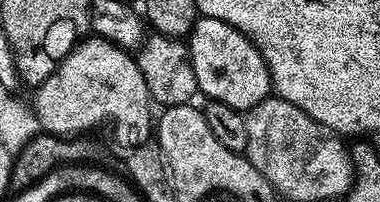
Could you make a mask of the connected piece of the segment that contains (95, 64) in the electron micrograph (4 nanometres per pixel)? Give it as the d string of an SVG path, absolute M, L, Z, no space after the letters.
M98 36L84 37L76 41L75 46L59 62L61 72L53 80L46 79L45 88L41 94L33 94L33 109L40 127L46 133L60 136L79 136L98 124L102 118L112 118L115 121L115 138L126 148L148 145L153 134L153 114L151 118L151 93L145 84L145 76L141 76L138 61L121 46L115 46L109 40Z

